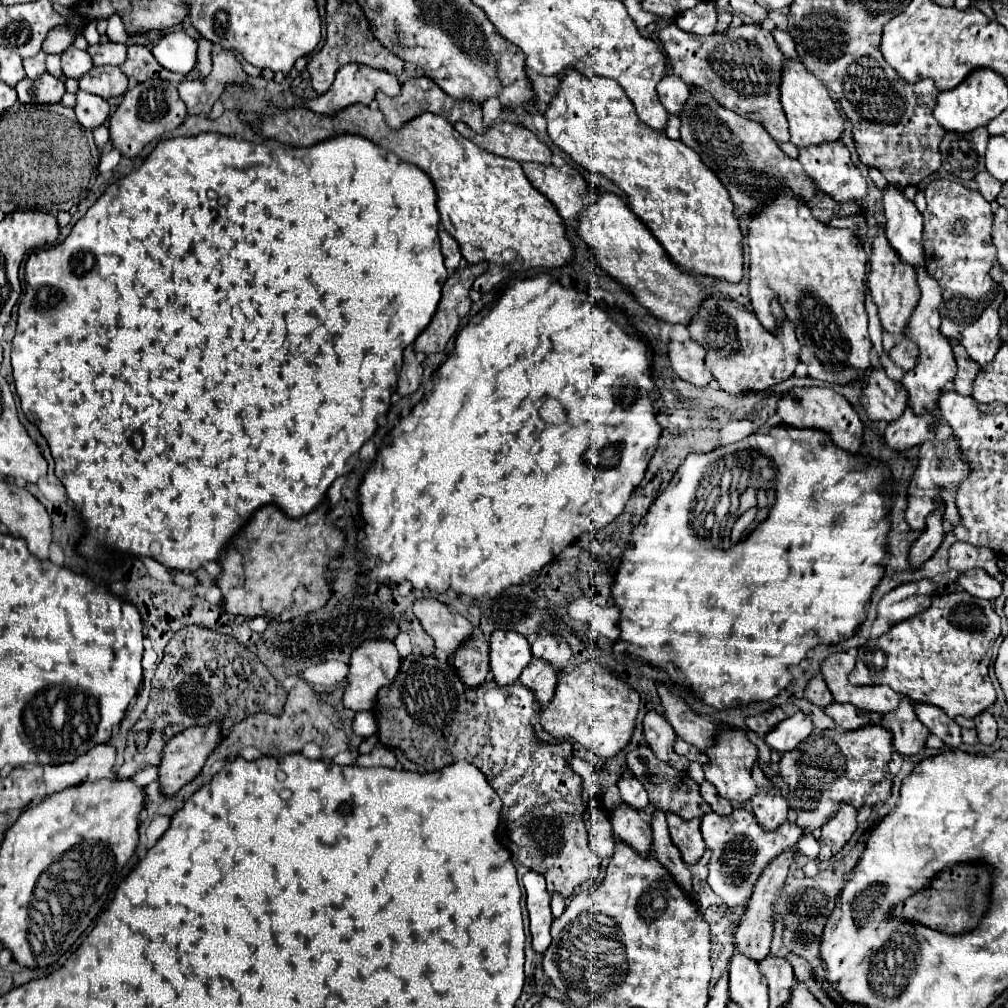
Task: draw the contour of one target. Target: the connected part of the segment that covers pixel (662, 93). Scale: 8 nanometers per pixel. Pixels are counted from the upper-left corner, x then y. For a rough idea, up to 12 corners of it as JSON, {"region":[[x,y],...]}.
{"region":[[671,73],[657,83],[661,103],[679,113],[689,97],[687,85]]}

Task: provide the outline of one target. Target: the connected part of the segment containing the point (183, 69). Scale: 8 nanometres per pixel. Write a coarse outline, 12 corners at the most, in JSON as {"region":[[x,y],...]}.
{"region":[[185,31],[165,33],[151,51],[165,69],[189,73],[197,41]]}

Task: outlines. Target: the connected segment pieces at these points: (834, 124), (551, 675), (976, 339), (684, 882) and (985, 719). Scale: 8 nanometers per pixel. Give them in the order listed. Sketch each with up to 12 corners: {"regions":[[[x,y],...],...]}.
{"regions":[[[785,57],[781,105],[797,147],[837,141],[843,117],[825,85]],[[531,659],[519,681],[535,691],[541,707],[553,699],[557,671]],[[925,187],[927,273],[941,333],[993,361],[1005,289],[991,279],[989,201]],[[665,813],[651,817],[653,849],[675,881],[695,897],[691,873],[669,839]],[[989,711],[973,717],[979,741],[991,745],[997,721]]]}

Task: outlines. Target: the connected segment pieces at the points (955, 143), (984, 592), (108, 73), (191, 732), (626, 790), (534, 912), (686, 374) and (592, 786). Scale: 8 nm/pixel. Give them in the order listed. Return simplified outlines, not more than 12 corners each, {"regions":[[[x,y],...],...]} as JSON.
{"regions":[[[985,127],[945,133],[943,169],[973,179],[985,169]],[[983,569],[959,573],[963,591],[989,601],[1001,595],[1001,583]],[[93,67],[79,89],[121,97],[129,79],[119,67]],[[221,725],[189,727],[165,745],[159,783],[175,795],[221,743]],[[633,775],[619,777],[621,799],[643,809],[649,799]],[[523,875],[533,949],[551,945],[551,895],[543,875]],[[691,339],[671,341],[673,371],[697,387],[713,379],[705,349]],[[573,757],[573,769],[585,779],[581,797],[589,807],[593,795],[603,795],[597,773]]]}

